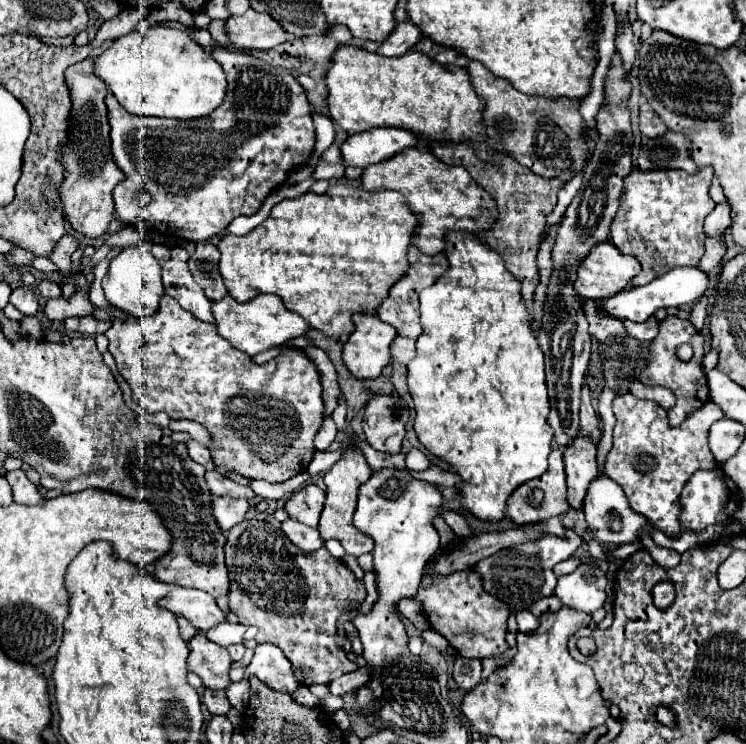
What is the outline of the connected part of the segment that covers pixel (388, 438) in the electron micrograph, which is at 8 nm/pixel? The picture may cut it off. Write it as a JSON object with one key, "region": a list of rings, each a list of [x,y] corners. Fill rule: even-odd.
{"region":[[[398,393],[374,395],[364,411],[366,441],[378,451],[400,453],[410,415],[408,401]]]}

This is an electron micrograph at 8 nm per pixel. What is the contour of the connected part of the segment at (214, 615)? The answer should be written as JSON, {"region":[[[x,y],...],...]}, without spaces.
{"region":[[[174,585],[160,605],[176,615],[186,617],[200,631],[208,631],[210,627],[226,621],[226,615],[218,607],[216,599],[198,589],[184,589]]]}

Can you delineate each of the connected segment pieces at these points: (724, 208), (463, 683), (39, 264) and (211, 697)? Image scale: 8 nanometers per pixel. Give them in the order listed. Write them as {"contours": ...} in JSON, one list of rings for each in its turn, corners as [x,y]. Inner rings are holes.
{"contours":[[[[726,200],[726,203],[716,205],[716,209],[706,217],[704,229],[706,229],[706,235],[708,237],[720,239],[722,229],[728,229],[728,225],[730,225],[730,210],[730,202]]],[[[456,657],[454,661],[454,681],[458,683],[460,689],[464,691],[470,691],[474,689],[482,679],[480,679],[480,673],[482,673],[482,665],[480,665],[480,659],[466,659],[466,657]]],[[[36,257],[33,261],[35,269],[48,274],[59,274],[60,270],[48,258]],[[35,264],[35,265],[34,265]]],[[[222,689],[222,691],[204,691],[204,703],[206,703],[206,707],[208,707],[208,711],[212,713],[212,715],[216,715],[216,713],[228,713],[228,709],[230,709],[230,701],[228,701],[228,697],[226,697],[226,691]]]]}

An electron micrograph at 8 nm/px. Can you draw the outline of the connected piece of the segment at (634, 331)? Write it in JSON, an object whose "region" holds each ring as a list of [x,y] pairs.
{"region":[[[654,317],[646,319],[646,323],[630,323],[630,321],[624,321],[624,319],[622,319],[622,323],[626,327],[626,333],[630,337],[642,341],[642,343],[652,341],[656,337],[656,333],[658,333],[658,321]]]}

